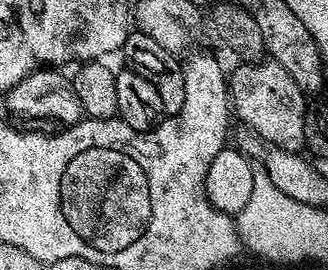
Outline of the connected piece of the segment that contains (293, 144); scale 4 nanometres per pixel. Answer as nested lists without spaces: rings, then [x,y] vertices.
[[[271,61],[241,62],[236,66],[240,67],[230,71],[230,103],[235,118],[237,115],[247,130],[258,133],[270,145],[299,152],[304,147],[304,118],[309,100],[298,81],[282,65]]]

